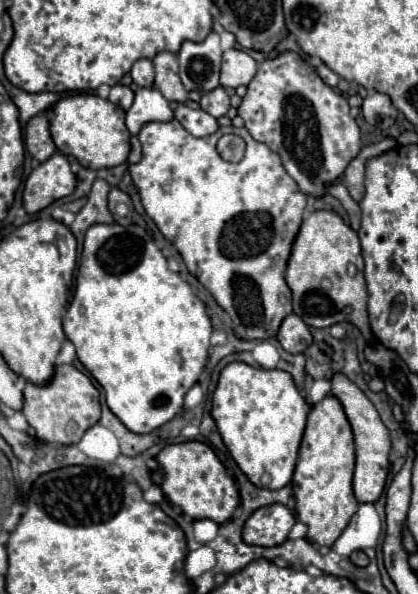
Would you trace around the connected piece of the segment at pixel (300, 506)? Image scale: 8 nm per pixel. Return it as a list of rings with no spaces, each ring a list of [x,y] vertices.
[[[327,394],[317,402],[309,416],[305,434],[299,448],[299,458],[293,474],[293,494],[297,500],[297,518],[309,526],[307,538],[321,544],[333,546],[339,532],[349,524],[359,504],[353,496],[353,468],[355,468],[355,444],[351,424],[339,398]]]

